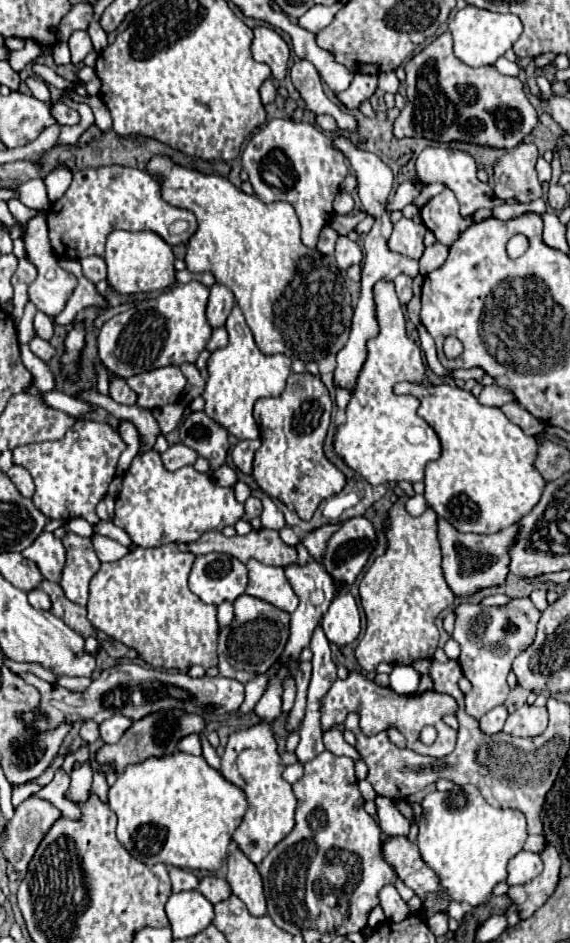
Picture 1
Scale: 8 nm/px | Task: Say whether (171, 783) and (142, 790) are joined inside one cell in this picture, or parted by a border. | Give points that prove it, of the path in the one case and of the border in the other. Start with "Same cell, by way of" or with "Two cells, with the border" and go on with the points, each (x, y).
Same cell, by way of (164, 797), (145, 796)

